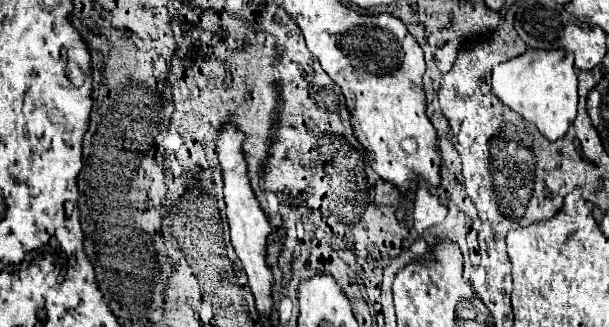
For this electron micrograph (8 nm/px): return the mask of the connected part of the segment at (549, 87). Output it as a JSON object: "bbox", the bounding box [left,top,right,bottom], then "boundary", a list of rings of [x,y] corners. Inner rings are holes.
{"bbox":[492,49,576,141],"boundary":[[[526,49],[522,55],[504,61],[492,71],[492,91],[512,111],[530,121],[546,139],[556,141],[566,135],[572,119],[576,117],[576,69],[574,55],[558,49]]]}

